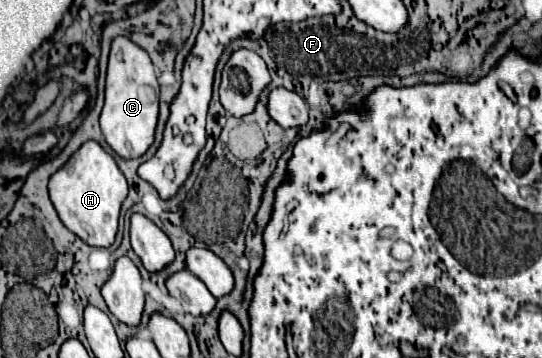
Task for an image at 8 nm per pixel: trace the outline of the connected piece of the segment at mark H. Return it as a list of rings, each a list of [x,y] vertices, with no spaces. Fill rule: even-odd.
[[[87,140],[61,170],[49,178],[51,202],[63,224],[89,246],[109,246],[117,232],[121,202],[127,196],[127,180],[115,158],[99,142]]]

